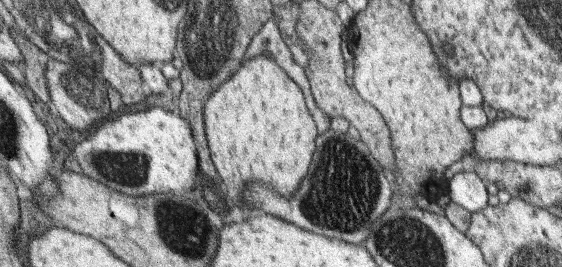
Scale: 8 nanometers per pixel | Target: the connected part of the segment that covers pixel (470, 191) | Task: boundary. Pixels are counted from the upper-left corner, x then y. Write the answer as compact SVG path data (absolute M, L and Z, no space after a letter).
M459 172L448 181L451 200L471 213L488 206L487 183L476 172Z

